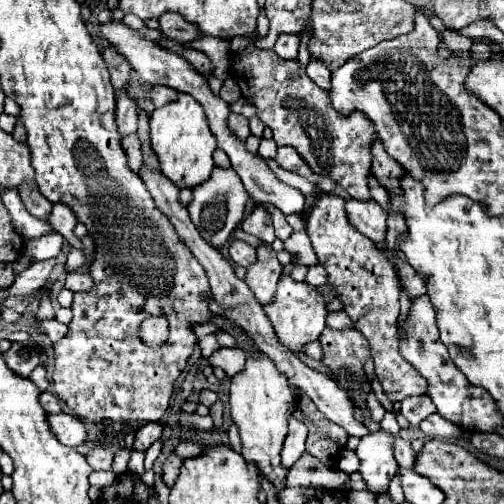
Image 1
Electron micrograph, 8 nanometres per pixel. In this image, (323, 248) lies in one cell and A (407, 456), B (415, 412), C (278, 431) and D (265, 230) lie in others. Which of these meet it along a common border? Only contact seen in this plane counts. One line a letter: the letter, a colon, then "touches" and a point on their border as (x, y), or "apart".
A: apart
B: touches (412, 394)
C: apart
D: apart

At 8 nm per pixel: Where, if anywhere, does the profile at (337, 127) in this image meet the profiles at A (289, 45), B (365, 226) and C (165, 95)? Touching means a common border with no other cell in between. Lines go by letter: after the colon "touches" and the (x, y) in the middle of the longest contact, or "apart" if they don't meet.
A: touches (282, 56)
B: touches (359, 199)
C: apart

